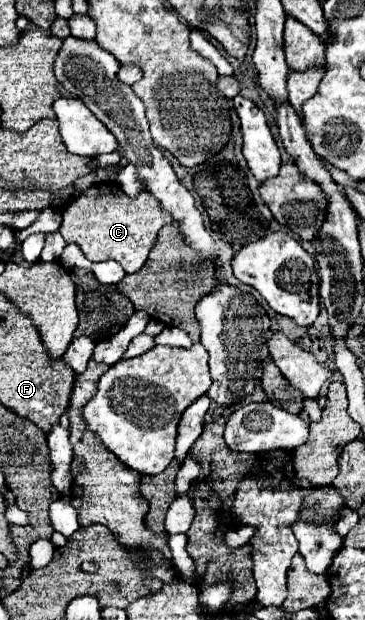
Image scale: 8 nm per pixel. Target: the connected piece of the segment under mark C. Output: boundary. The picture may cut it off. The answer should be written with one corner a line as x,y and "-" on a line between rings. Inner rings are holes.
121,190
111,194
83,192
73,204
63,210
63,224
59,232
63,234
65,242
79,244
91,262
115,260
127,274
133,274
145,264
159,228
169,222
169,214
157,208
157,200
147,192
137,194
135,198
127,196

